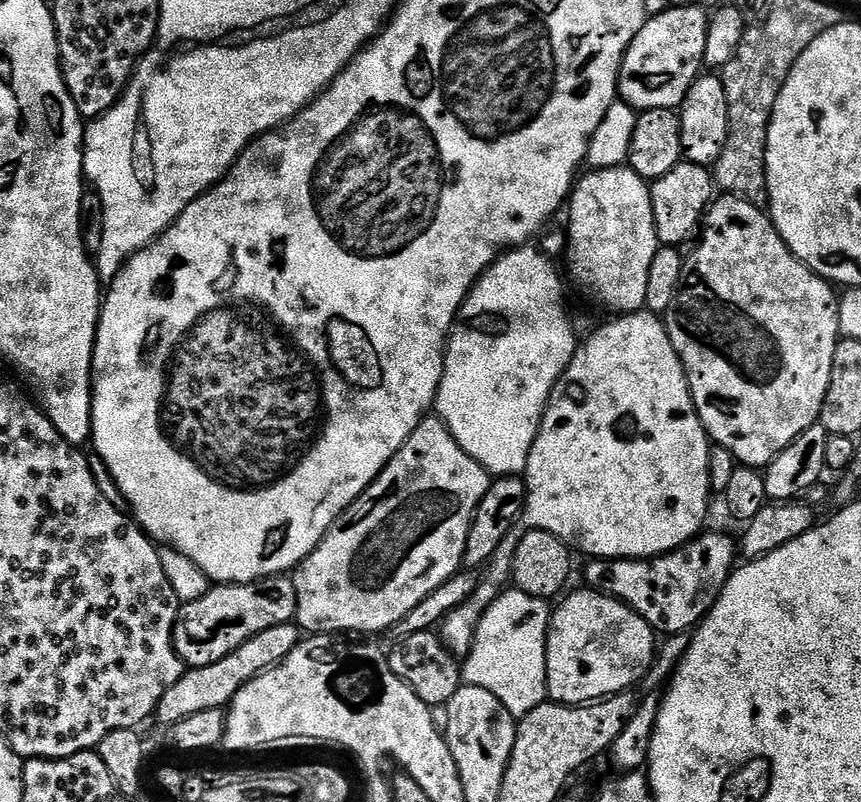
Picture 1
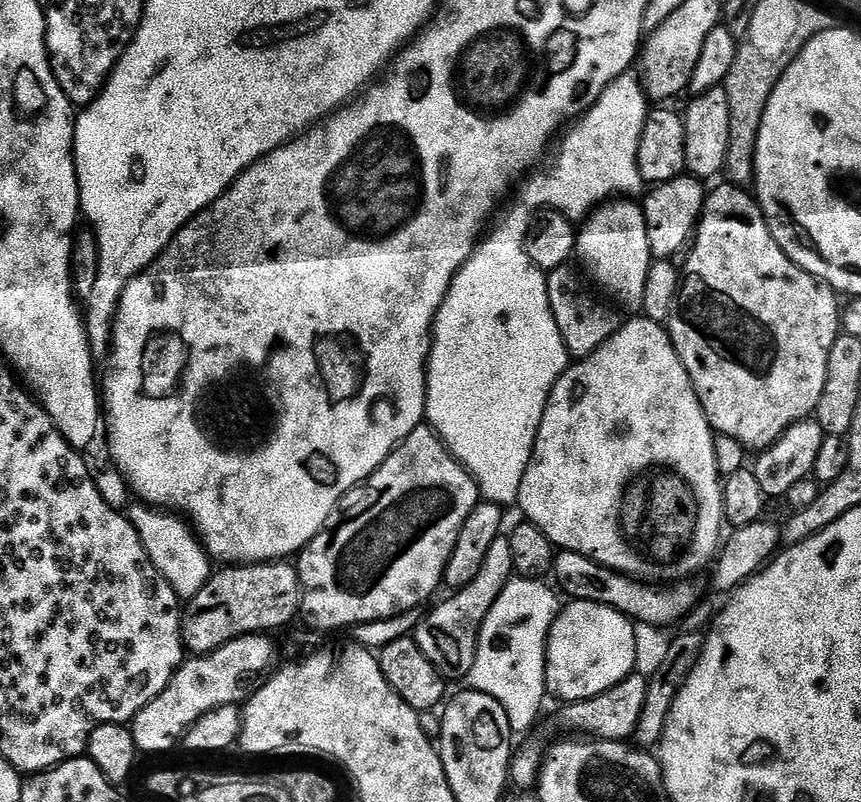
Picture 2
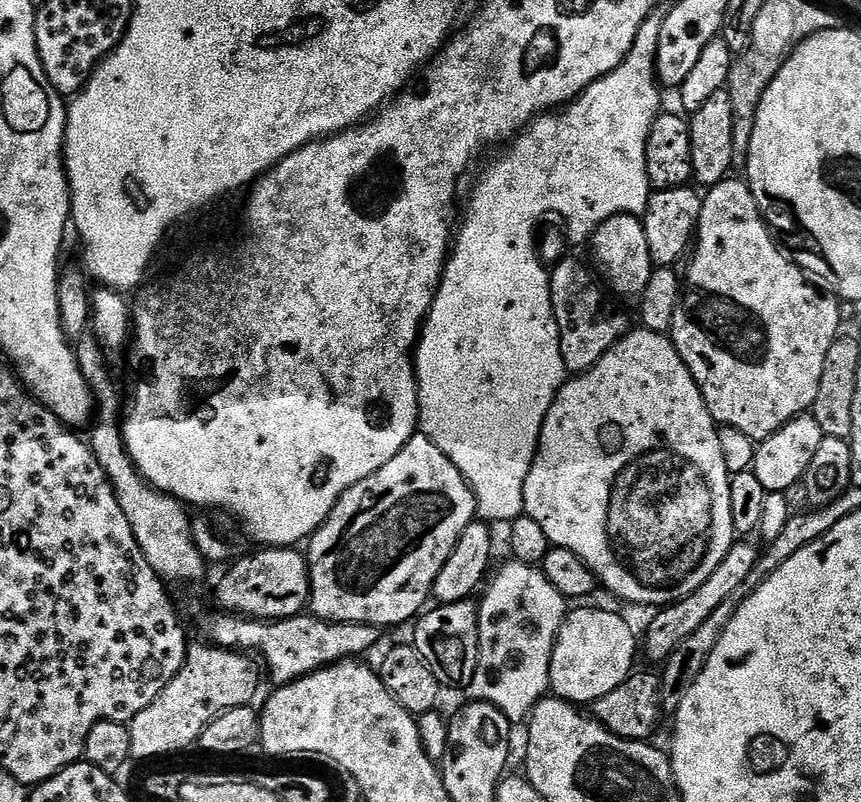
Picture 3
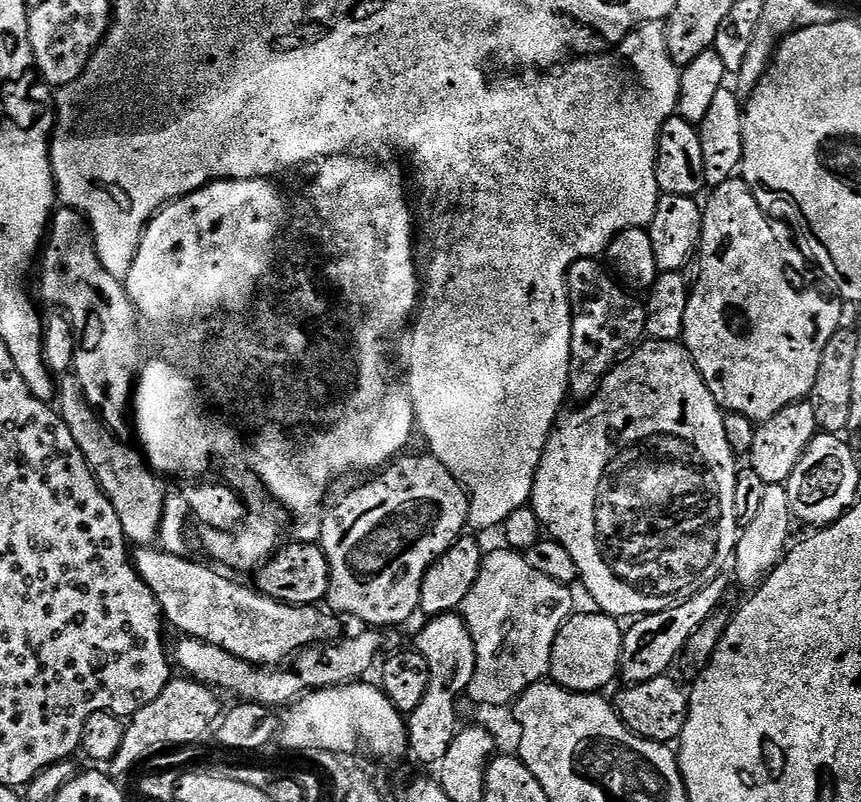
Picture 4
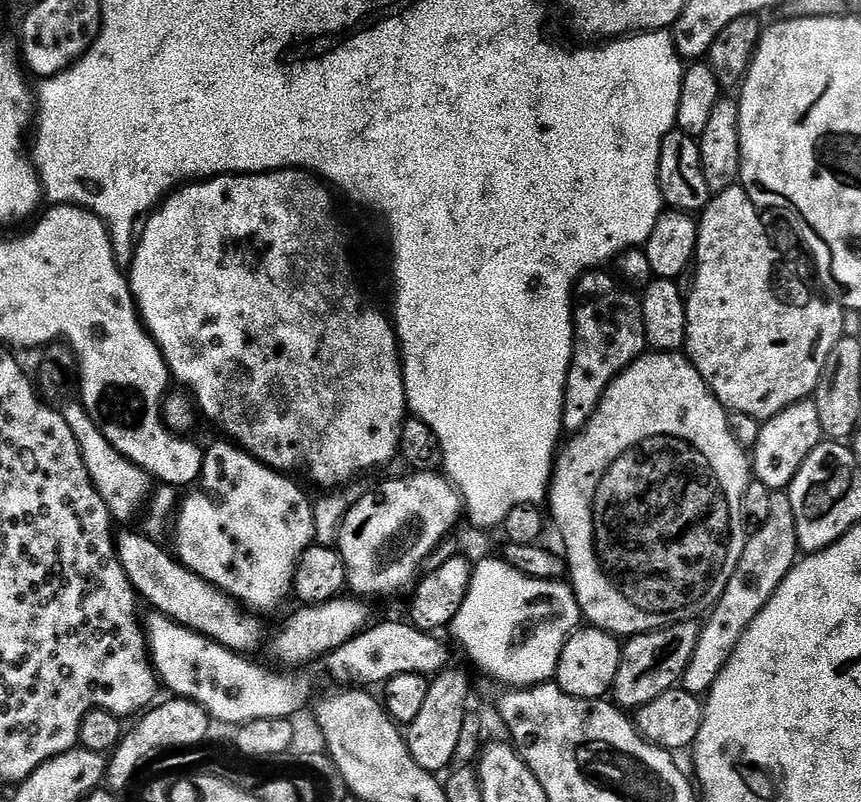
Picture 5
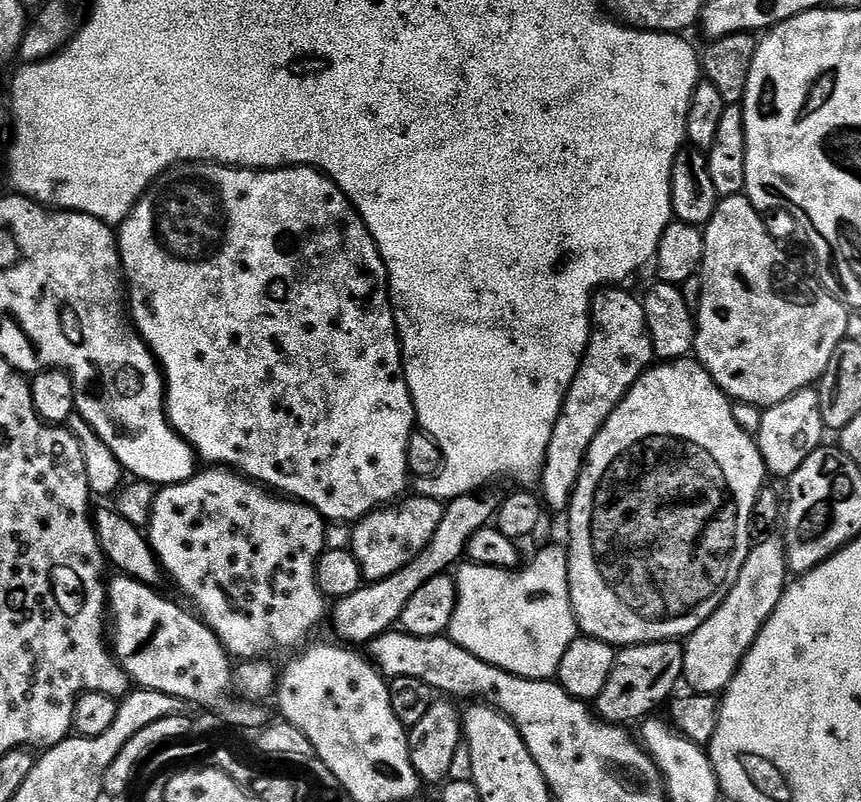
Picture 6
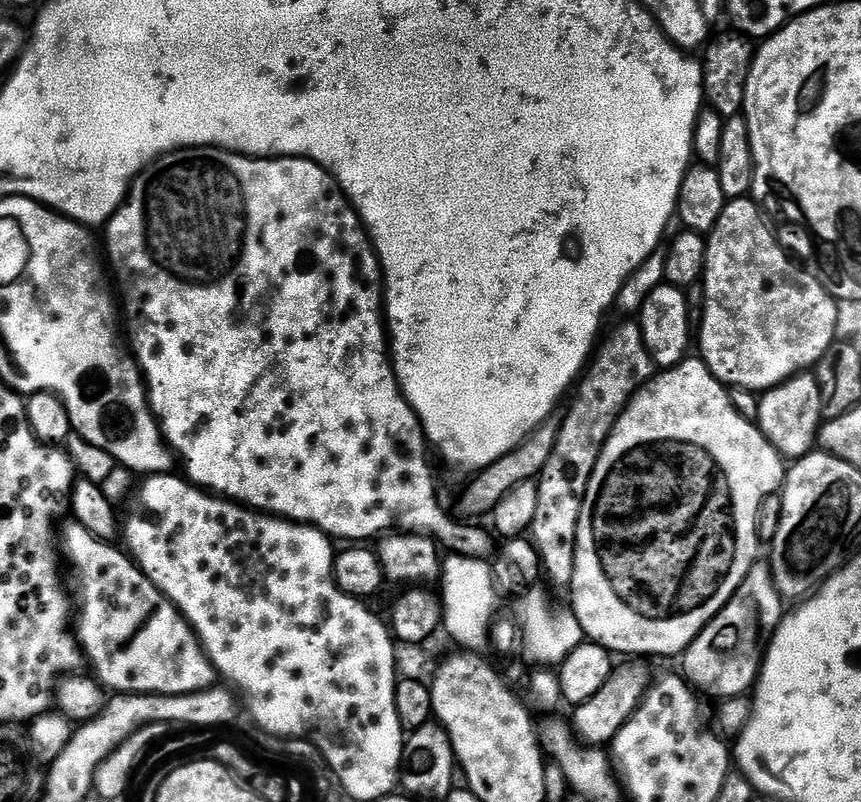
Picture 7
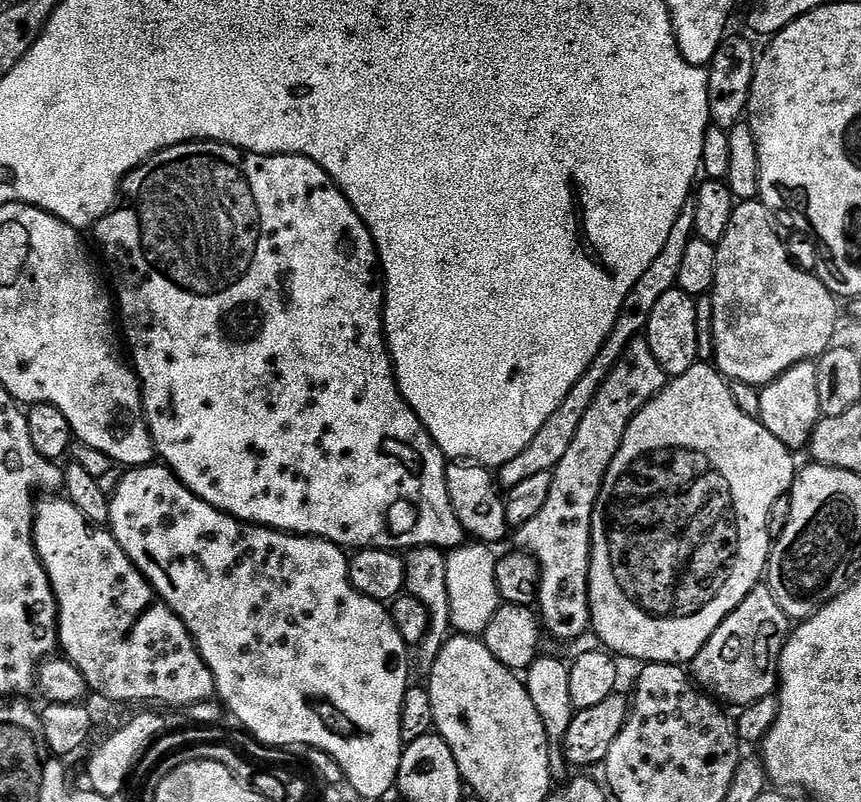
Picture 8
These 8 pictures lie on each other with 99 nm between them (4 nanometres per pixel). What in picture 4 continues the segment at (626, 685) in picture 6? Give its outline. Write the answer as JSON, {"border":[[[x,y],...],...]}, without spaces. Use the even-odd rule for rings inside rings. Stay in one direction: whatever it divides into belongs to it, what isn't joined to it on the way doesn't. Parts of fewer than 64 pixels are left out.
{"border":[[[727,575],[720,576],[710,586],[706,586],[698,594],[694,594],[677,608],[655,612],[649,616],[639,617],[632,629],[624,632],[624,652],[620,655],[619,675],[624,676],[624,684],[633,686],[650,682],[654,678],[665,675],[675,665],[680,652],[690,642],[690,638],[710,617],[717,615],[720,603],[728,592]]]}

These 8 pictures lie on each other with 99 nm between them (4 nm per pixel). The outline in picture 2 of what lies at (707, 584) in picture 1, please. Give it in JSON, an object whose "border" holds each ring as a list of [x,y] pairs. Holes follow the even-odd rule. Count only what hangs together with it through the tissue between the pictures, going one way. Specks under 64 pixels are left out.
{"border":[[[557,551],[554,556],[554,577],[560,583],[559,591],[572,600],[598,602],[618,610],[637,625],[649,624],[652,628],[668,628],[688,616],[700,600],[700,592],[692,582],[668,582],[661,586],[639,578],[625,576],[613,568],[602,566],[577,552]]]}

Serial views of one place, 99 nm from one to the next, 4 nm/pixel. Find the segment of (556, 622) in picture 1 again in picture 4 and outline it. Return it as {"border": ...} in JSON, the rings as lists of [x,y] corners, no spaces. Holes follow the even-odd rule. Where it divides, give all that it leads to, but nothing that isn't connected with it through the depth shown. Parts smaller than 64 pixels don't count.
{"border":[[[599,611],[584,612],[569,616],[558,630],[552,647],[550,676],[561,688],[581,694],[596,694],[620,671],[620,655],[624,652],[624,632],[617,621]]]}

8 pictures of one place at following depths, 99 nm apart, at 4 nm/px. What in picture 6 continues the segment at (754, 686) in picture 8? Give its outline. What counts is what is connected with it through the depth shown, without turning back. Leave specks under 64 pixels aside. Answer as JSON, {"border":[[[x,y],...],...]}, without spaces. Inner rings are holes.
{"border":[[[776,534],[757,539],[746,554],[746,562],[742,562],[738,582],[734,582],[730,594],[726,594],[718,610],[714,610],[714,614],[710,614],[710,618],[706,618],[706,622],[702,622],[702,626],[698,626],[684,644],[682,680],[692,687],[689,689],[693,693],[723,693],[746,658],[750,646],[754,646],[762,626],[770,614],[774,614],[774,606],[778,606],[789,580],[783,539]]]}

